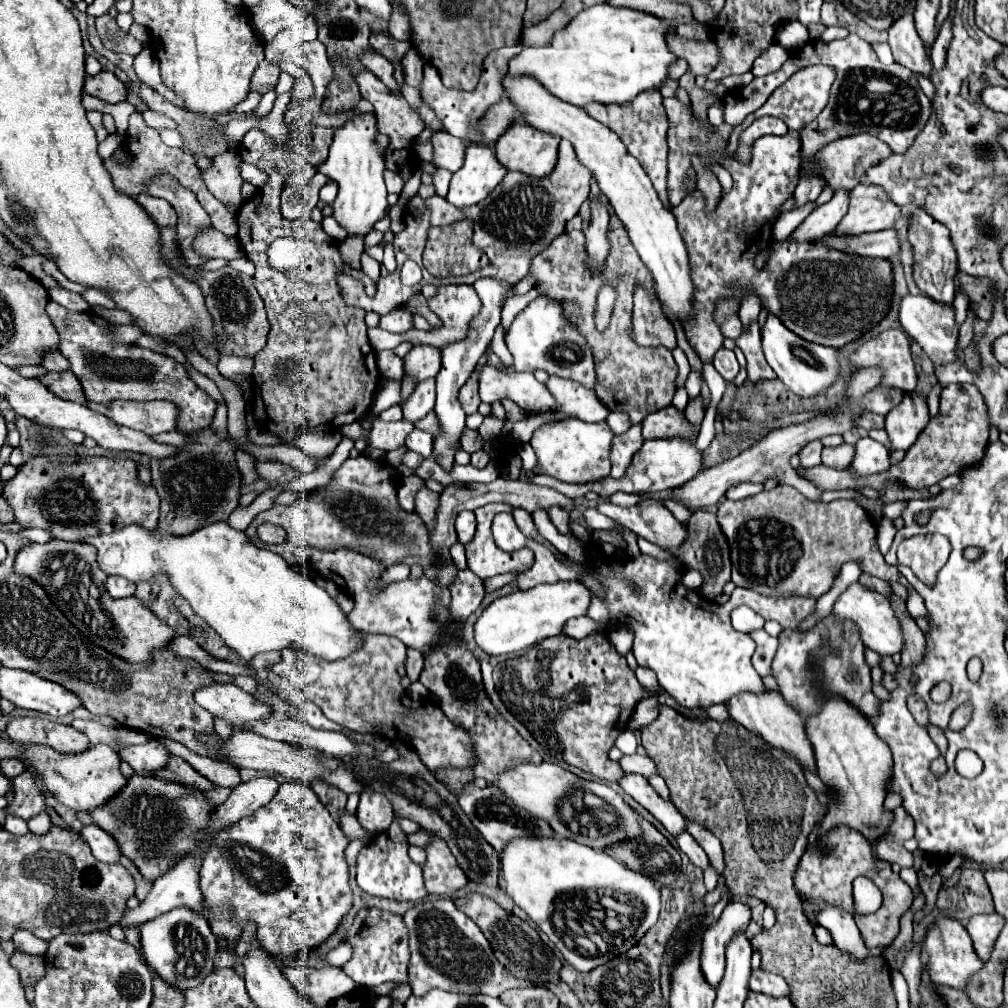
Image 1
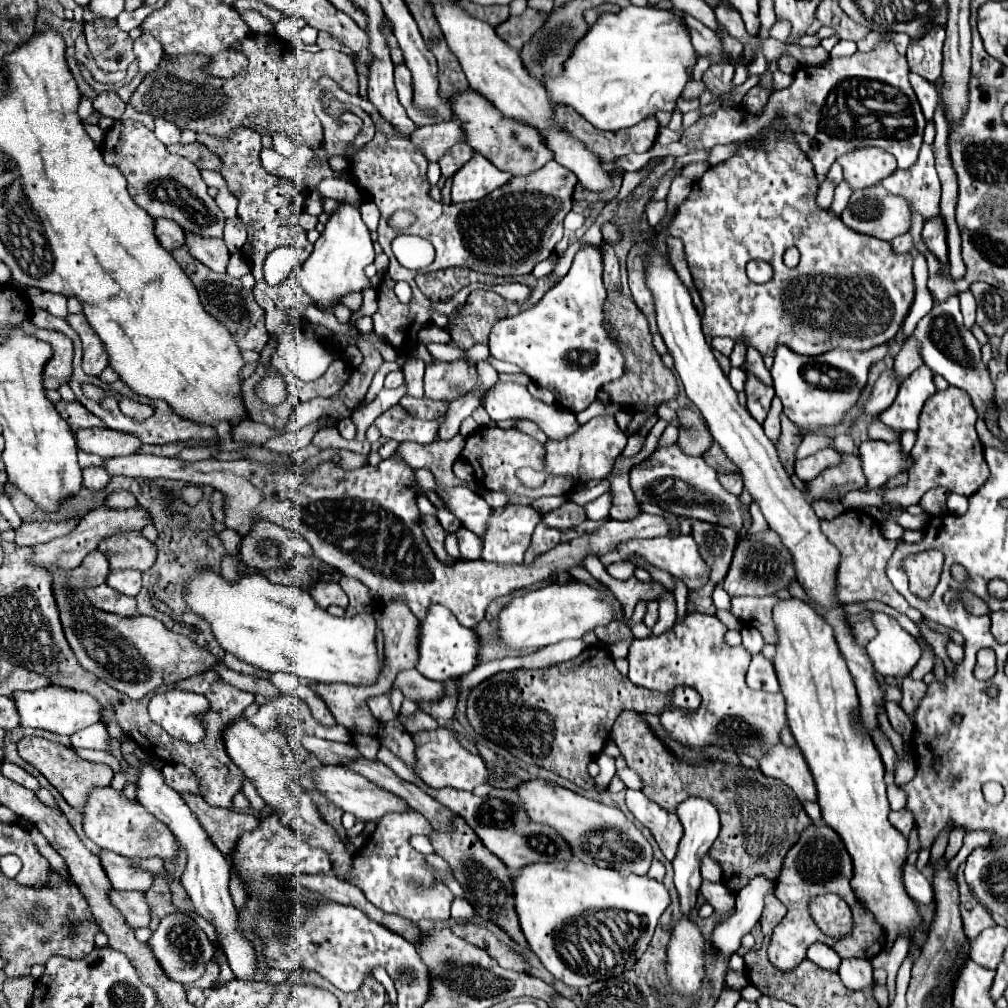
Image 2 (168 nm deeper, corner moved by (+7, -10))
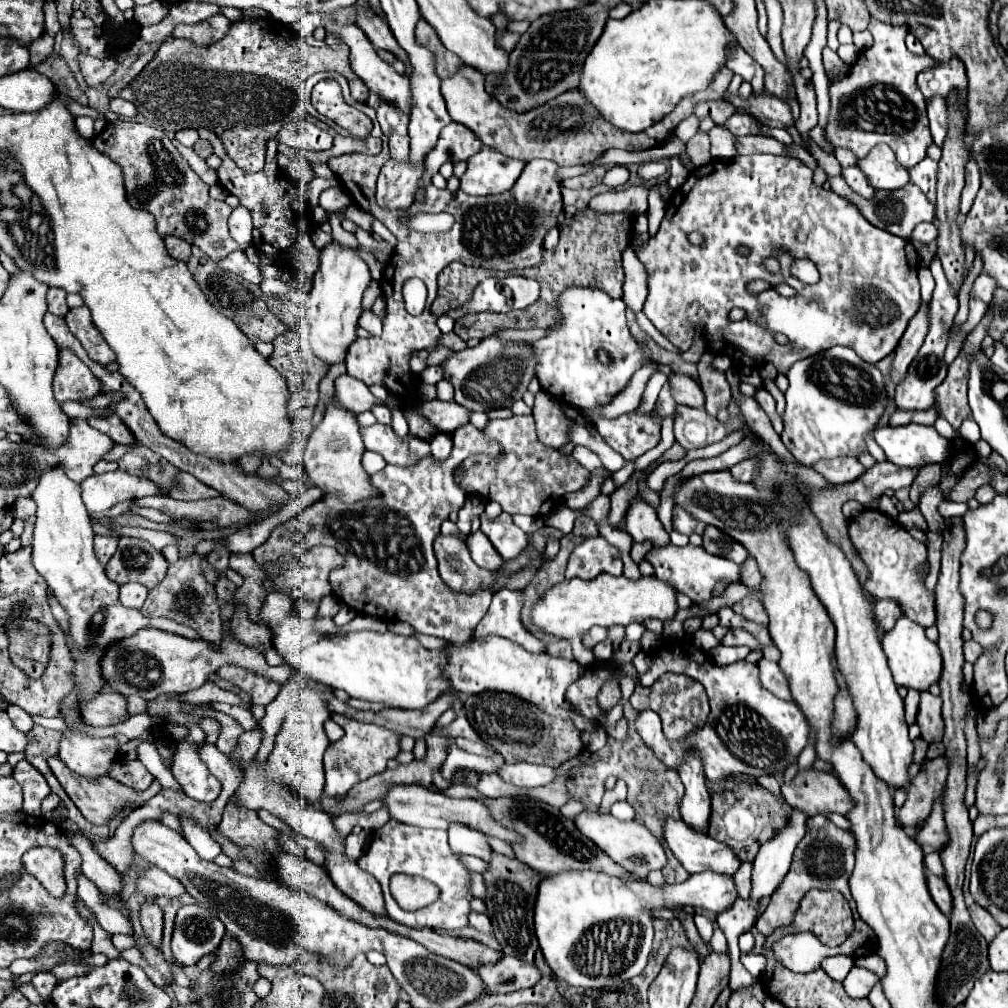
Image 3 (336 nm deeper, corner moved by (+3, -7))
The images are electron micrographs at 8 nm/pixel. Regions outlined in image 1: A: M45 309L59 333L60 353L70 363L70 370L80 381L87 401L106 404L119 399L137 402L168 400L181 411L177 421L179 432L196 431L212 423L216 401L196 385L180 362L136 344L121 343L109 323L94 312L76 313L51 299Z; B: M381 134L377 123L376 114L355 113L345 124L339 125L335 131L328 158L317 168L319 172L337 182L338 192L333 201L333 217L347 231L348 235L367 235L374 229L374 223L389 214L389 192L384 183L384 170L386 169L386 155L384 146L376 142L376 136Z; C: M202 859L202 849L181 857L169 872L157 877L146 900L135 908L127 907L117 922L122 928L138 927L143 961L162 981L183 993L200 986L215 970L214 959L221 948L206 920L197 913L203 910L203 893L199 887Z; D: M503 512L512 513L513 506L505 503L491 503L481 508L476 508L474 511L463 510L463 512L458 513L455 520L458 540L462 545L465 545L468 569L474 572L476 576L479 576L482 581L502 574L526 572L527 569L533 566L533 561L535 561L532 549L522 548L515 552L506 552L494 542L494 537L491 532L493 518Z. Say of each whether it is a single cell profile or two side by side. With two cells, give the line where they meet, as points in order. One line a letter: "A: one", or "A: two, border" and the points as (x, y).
A: one
B: one
C: two, border (196, 911), (187, 906), (173, 907), (156, 917), (148, 919), (138, 927)
D: two, border (474, 511), (476, 526), (473, 535), (465, 545)

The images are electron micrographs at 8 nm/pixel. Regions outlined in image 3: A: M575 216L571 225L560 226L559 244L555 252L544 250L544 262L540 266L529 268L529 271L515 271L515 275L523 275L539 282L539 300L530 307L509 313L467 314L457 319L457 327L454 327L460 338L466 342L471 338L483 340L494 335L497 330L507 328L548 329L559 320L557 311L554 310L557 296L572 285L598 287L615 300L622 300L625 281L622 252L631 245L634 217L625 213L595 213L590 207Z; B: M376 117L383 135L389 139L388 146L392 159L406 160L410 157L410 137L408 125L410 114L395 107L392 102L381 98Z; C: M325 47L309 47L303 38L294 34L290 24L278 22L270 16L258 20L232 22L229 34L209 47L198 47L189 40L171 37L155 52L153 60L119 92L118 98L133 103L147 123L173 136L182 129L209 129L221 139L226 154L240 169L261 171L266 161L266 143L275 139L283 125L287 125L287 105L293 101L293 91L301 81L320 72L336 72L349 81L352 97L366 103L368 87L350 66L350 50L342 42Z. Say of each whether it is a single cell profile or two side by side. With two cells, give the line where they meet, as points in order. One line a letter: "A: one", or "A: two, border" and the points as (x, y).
A: one
B: one
C: one

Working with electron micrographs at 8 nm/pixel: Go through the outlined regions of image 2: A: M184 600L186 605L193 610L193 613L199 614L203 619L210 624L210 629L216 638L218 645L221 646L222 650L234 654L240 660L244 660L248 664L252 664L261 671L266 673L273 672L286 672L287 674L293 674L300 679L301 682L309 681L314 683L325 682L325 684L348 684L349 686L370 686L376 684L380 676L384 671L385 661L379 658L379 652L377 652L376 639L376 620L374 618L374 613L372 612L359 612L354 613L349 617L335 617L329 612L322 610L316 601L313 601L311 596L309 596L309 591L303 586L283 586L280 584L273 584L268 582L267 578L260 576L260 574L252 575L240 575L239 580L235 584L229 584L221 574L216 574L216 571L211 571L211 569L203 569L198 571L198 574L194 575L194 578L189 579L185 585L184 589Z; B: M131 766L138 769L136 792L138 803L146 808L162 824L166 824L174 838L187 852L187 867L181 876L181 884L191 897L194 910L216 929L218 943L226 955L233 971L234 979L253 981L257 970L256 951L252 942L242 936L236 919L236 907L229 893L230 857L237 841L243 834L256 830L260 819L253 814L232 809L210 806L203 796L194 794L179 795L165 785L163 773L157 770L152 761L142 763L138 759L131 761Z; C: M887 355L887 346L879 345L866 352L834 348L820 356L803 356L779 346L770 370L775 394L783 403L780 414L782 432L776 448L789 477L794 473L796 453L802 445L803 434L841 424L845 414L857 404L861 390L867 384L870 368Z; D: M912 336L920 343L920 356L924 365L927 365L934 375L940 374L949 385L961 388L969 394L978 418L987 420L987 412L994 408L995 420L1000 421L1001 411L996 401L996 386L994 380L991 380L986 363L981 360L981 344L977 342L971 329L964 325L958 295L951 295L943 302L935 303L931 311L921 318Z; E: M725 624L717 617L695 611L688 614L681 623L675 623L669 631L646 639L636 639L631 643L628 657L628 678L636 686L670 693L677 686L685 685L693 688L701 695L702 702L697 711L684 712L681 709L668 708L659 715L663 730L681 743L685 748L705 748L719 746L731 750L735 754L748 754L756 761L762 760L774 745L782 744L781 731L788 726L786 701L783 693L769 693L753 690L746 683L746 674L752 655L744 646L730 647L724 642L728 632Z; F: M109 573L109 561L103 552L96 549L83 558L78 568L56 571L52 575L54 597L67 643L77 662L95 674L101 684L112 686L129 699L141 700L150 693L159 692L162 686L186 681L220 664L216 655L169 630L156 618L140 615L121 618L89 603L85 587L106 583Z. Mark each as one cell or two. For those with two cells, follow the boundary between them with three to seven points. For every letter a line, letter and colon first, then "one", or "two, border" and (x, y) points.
A: one
B: two, border (182, 795), (182, 799), (204, 832), (228, 860)
C: two, border (784, 413), (793, 423), (802, 434)
D: one
E: one
F: one

